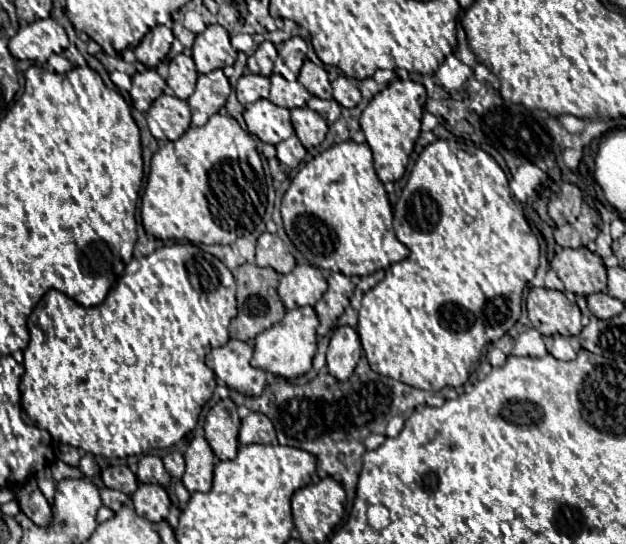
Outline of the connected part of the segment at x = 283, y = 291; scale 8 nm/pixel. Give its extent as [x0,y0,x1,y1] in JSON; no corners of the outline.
[278,265,328,309]

